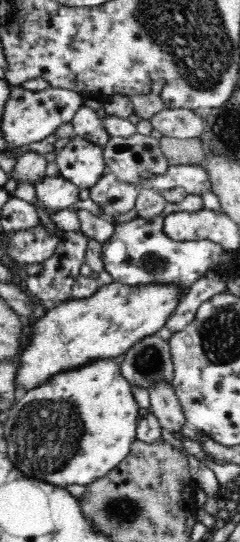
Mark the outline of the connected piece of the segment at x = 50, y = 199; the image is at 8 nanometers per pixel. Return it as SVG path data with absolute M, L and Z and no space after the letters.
M44 175L35 181L37 199L44 205L49 217L80 201L80 188L60 175Z

